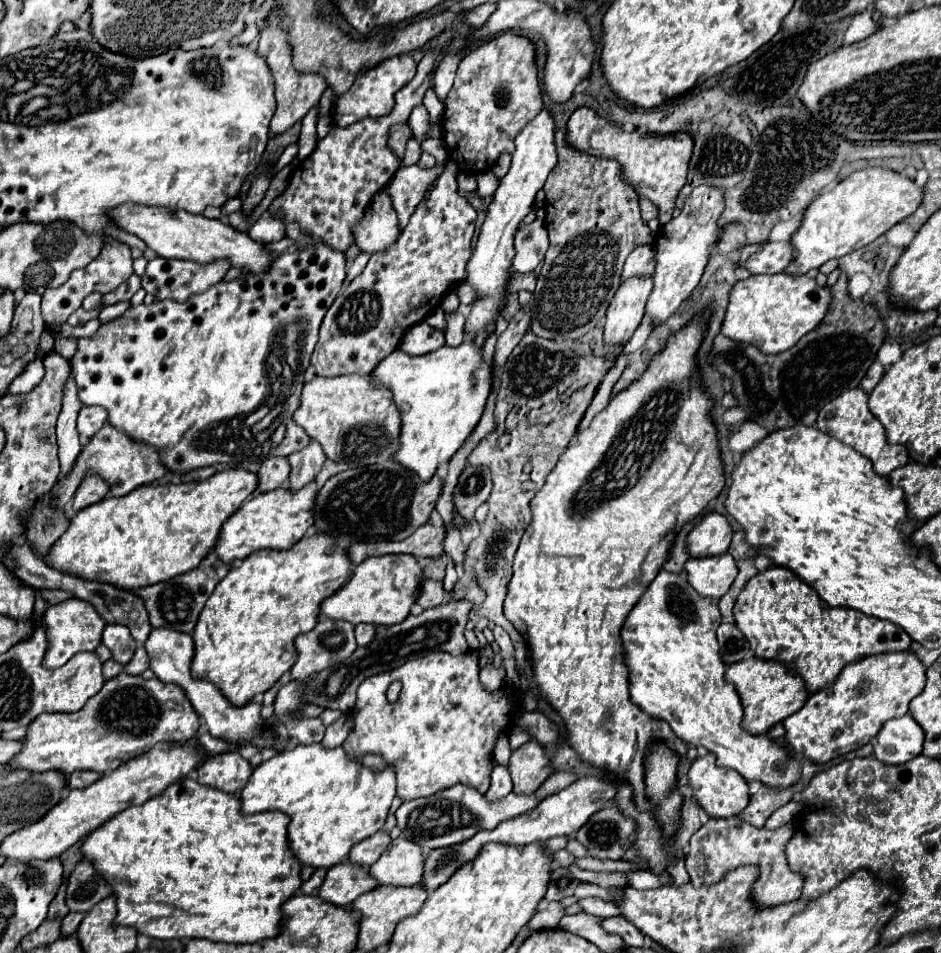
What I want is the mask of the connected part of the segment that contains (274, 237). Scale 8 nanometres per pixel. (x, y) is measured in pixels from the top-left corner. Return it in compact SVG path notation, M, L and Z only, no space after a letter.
M268 211L264 212L250 228L248 234L254 241L261 242L261 244L279 242L281 238L285 238L283 214L272 215Z

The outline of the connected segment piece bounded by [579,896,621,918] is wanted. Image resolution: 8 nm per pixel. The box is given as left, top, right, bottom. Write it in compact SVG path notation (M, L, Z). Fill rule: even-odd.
M589 896L589 898L579 900L579 904L583 906L583 910L585 910L585 912L595 914L595 916L601 916L601 918L613 918L613 916L621 916L621 914L617 912L619 908L615 908L613 904L603 902L601 898L593 898L593 896Z

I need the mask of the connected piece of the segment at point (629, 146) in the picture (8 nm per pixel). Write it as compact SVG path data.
M577 108L567 124L569 144L587 154L613 158L623 166L623 178L629 180L637 194L649 198L659 208L659 222L667 224L673 218L675 198L685 184L687 166L693 154L693 136L689 132L675 132L667 136L641 136L637 130L625 132L621 124L597 116L591 108Z

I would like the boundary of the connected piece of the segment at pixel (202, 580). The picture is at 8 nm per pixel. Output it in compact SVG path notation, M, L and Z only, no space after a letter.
M199 566L193 568L191 572L185 572L177 578L171 578L167 582L157 582L139 590L133 590L139 598L143 598L143 604L149 612L149 622L151 628L175 628L177 632L185 632L185 634L193 634L193 628L197 624L197 618L207 602L207 598L211 596L213 588L217 586L219 576L215 572L213 566Z

